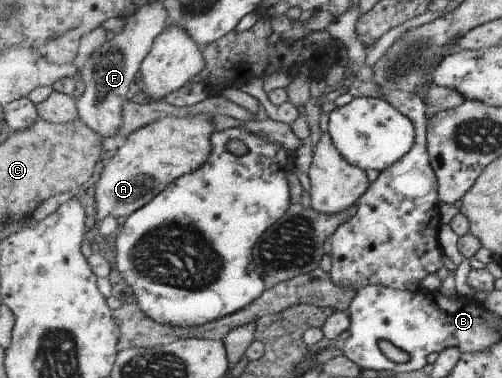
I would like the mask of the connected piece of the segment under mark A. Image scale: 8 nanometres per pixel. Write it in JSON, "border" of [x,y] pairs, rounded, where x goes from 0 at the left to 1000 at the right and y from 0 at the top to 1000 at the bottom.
{"border":[[[398,299],[388,307],[343,307],[315,317],[281,344],[247,365],[221,418],[217,434],[201,447],[201,474],[193,484],[193,585],[203,585],[217,566],[231,577],[249,571],[253,579],[307,532],[339,487],[363,466],[392,455],[410,429],[418,426],[426,405],[426,354],[432,328],[420,302]]]}

